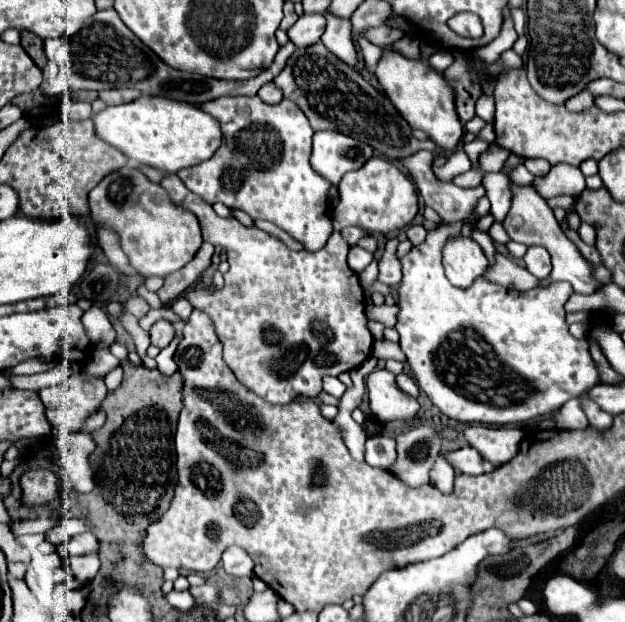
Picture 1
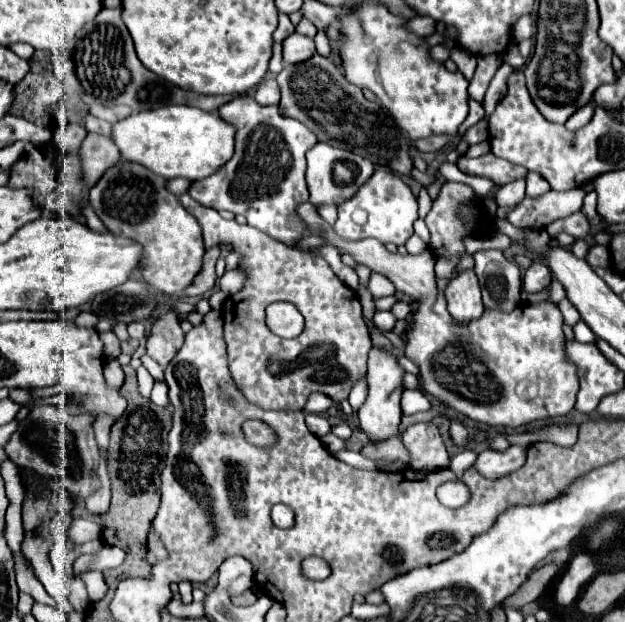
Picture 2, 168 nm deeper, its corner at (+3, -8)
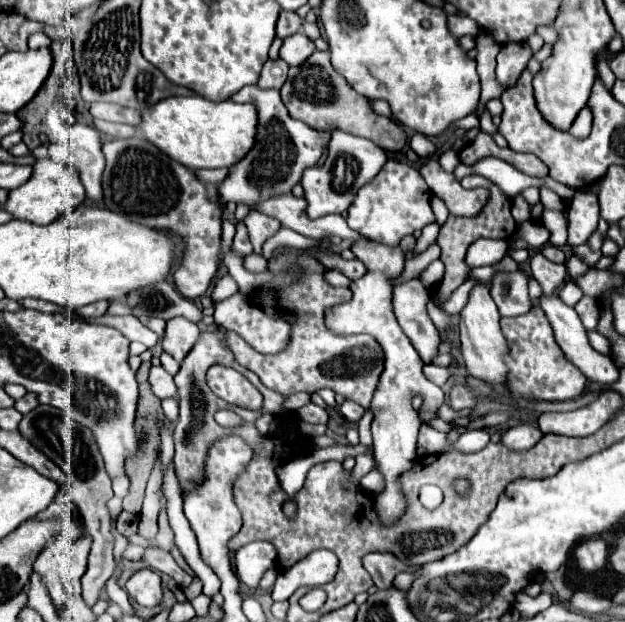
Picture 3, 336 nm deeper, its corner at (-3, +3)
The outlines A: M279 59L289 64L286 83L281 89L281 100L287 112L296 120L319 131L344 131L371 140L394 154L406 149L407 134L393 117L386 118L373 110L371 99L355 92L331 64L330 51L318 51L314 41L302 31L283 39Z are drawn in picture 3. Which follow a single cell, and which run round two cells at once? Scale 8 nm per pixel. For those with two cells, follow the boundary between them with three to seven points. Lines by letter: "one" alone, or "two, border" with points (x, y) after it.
A: two, border (316, 48), (303, 62), (289, 67)

